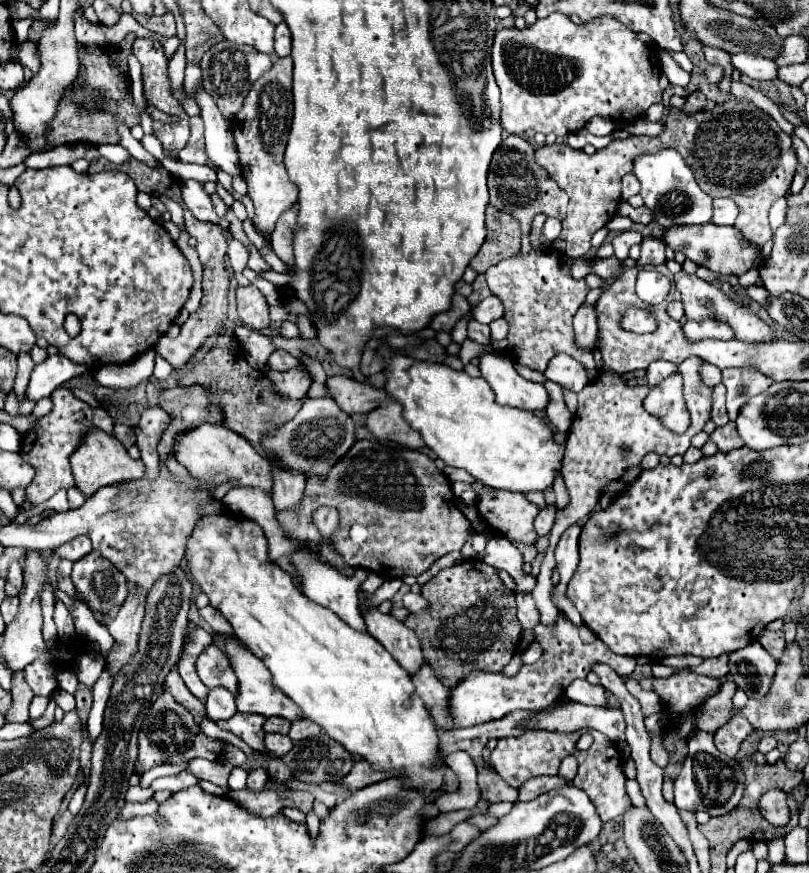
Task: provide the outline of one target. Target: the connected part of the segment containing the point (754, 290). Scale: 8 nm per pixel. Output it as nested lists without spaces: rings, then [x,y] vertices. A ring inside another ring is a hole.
[[[749,286],[749,288],[747,288],[747,294],[749,294],[755,302],[759,302],[759,306],[763,306],[765,310],[769,308],[769,304],[767,304],[769,296],[767,296],[765,288],[759,288],[759,286]]]

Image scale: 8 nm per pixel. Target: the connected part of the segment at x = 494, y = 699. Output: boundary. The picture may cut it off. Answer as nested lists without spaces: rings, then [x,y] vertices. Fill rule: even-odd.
[[[561,612],[557,614],[553,628],[537,624],[537,642],[543,650],[543,656],[531,666],[521,666],[517,676],[507,678],[501,672],[471,672],[465,680],[451,688],[451,716],[457,728],[469,728],[489,720],[499,720],[513,710],[547,708],[559,696],[563,696],[565,688],[573,680],[587,678],[595,664],[609,664],[621,678],[629,678],[637,666],[633,656],[617,656],[609,652],[601,640],[583,644],[579,638],[579,628]]]

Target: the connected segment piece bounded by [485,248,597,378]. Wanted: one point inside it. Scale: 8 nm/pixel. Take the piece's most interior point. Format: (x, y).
(540, 296)

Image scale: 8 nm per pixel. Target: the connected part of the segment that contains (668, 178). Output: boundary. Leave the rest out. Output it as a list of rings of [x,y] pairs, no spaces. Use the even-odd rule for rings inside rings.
[[[661,150],[657,154],[639,156],[633,166],[633,174],[641,182],[641,196],[645,200],[645,206],[653,212],[653,222],[657,222],[661,228],[671,226],[699,226],[709,224],[713,218],[713,200],[707,196],[699,184],[695,182],[693,172],[685,164],[679,152],[675,150]],[[669,194],[675,194],[675,198],[665,198]]]

